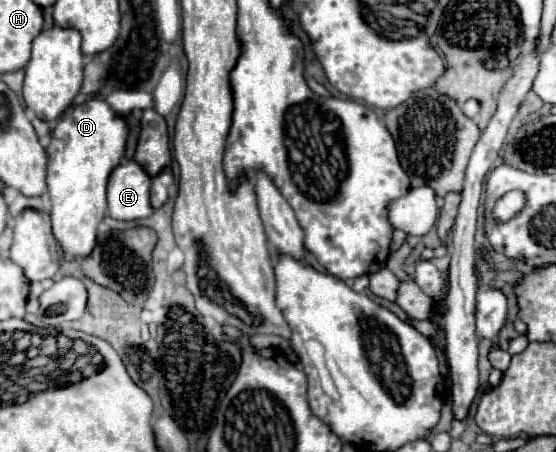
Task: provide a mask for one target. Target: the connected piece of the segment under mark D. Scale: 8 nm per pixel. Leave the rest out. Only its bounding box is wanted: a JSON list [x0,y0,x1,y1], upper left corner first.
[48,95,128,259]

